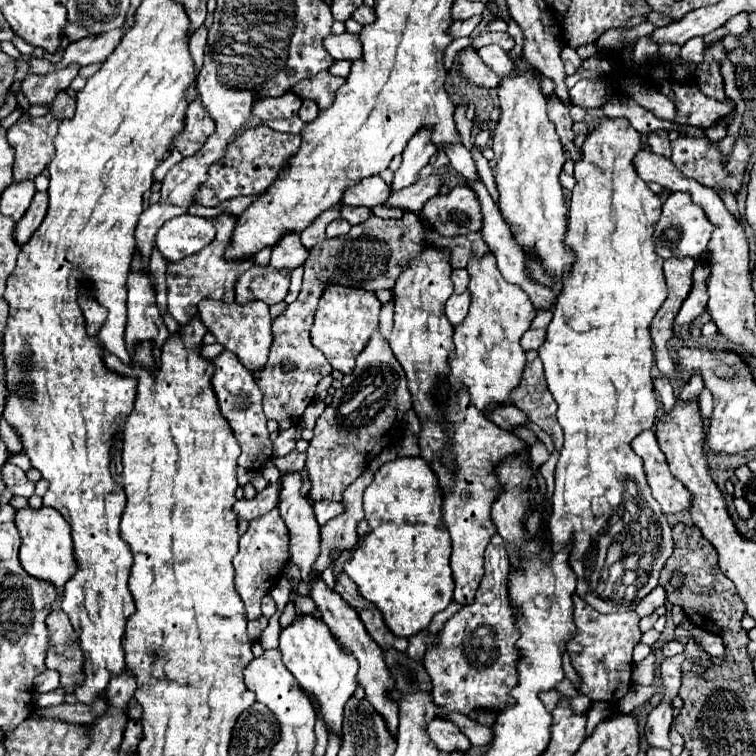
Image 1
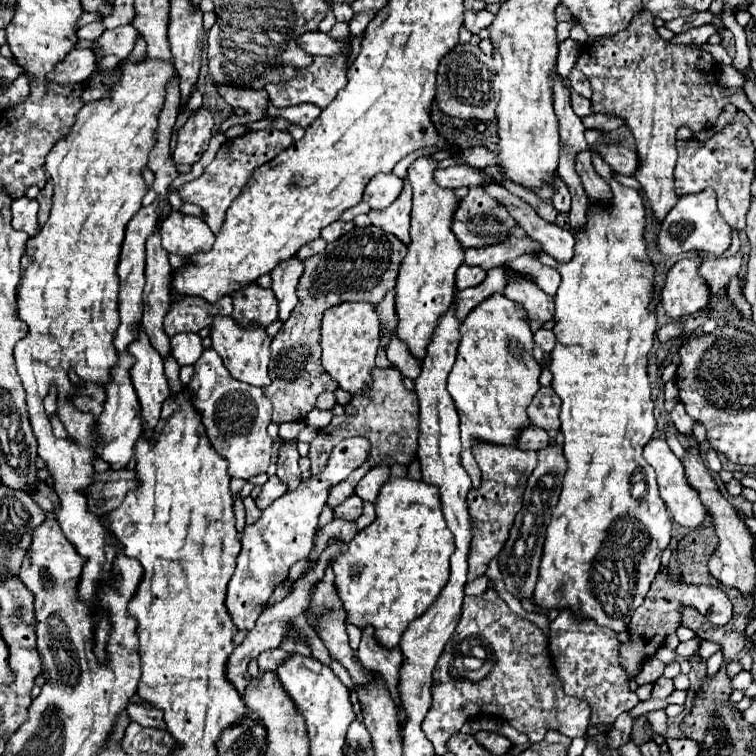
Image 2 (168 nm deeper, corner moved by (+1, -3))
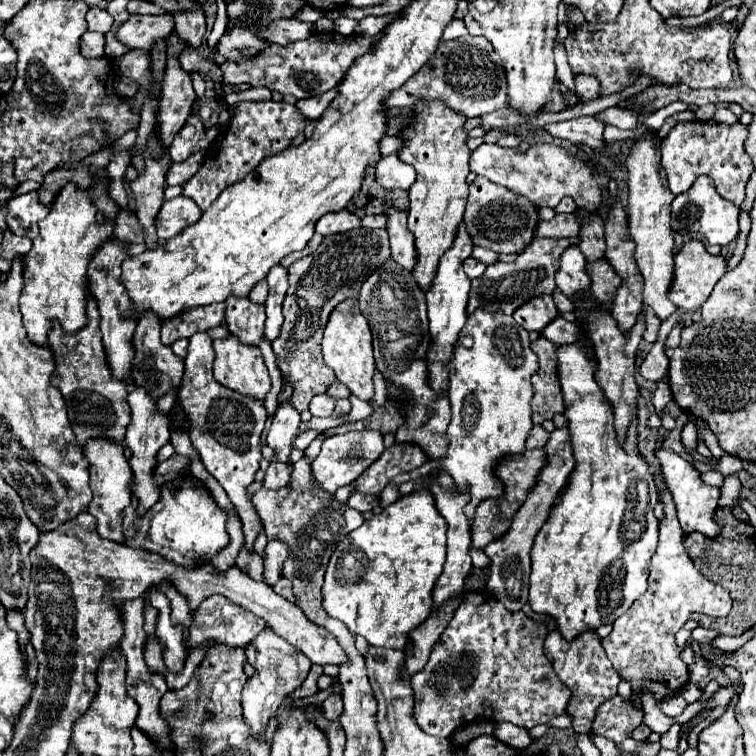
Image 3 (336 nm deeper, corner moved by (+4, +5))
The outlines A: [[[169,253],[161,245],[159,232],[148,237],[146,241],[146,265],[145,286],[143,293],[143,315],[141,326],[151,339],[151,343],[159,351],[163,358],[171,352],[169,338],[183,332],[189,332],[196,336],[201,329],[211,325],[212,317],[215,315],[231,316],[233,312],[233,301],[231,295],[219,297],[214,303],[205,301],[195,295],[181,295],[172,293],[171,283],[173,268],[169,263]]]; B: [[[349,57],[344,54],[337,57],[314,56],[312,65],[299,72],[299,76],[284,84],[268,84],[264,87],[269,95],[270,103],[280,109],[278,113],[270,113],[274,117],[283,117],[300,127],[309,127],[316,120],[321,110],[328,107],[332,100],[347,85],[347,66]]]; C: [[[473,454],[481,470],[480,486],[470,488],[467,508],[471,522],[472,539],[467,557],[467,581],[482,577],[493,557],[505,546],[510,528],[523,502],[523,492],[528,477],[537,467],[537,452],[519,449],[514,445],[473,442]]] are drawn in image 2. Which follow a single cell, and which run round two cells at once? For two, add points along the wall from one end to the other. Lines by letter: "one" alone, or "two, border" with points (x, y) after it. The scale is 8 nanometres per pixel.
A: two, border (173, 293), (170, 296), (170, 304), (162, 319), (164, 332), (169, 337)
B: two, border (285, 107), (300, 102), (310, 102), (321, 109)
C: one

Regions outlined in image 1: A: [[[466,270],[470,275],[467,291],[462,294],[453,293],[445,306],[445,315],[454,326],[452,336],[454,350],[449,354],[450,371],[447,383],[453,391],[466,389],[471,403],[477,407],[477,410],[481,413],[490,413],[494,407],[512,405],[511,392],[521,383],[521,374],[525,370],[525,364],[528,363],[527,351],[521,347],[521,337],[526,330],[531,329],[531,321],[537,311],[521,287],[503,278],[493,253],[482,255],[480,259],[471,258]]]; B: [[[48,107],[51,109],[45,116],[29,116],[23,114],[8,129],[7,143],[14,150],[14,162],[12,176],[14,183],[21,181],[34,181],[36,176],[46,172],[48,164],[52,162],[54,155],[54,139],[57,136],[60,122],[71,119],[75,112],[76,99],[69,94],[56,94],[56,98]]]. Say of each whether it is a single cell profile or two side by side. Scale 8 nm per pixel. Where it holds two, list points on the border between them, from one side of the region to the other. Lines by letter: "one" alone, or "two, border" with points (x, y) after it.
A: two, border (467, 291), (470, 293), (467, 312), (462, 320), (454, 326)
B: one

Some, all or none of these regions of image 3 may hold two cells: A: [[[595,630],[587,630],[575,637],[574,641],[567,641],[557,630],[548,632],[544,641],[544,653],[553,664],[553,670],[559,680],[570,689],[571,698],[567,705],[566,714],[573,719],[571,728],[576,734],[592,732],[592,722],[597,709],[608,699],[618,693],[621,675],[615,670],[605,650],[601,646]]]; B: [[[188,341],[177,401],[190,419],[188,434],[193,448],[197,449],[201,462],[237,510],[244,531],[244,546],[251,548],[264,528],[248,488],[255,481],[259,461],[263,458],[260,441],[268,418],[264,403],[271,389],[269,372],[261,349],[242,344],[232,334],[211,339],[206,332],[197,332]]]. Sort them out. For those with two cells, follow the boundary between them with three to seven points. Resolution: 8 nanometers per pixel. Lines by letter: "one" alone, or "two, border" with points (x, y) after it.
A: one
B: two, border (214, 339), (214, 378), (220, 384), (263, 404)

